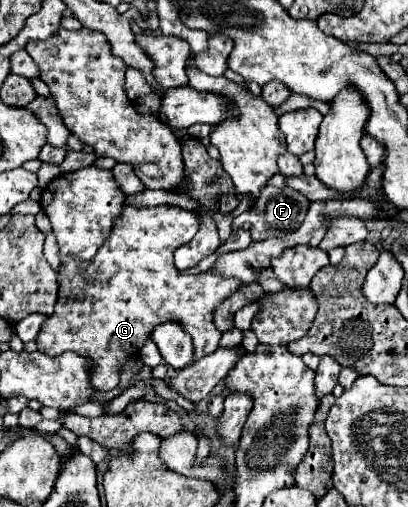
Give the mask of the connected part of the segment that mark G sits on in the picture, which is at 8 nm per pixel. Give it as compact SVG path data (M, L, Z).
M125 206L123 214L119 214L119 222L115 222L115 230L111 230L111 238L99 248L99 254L91 258L91 262L79 262L79 258L61 258L61 266L57 270L59 284L59 300L53 316L49 316L39 334L37 346L41 352L49 356L57 356L63 352L75 352L91 360L91 386L99 392L113 390L119 384L119 374L129 358L139 356L143 344L151 338L155 326L163 322L179 322L185 332L193 338L195 360L217 350L221 340L221 332L213 324L215 308L229 298L243 282L237 278L223 278L208 272L199 274L181 274L173 264L173 252L187 244L199 230L199 214L191 210L183 210L179 206L155 206L155 208L133 208Z

